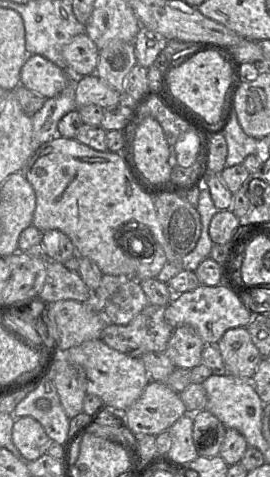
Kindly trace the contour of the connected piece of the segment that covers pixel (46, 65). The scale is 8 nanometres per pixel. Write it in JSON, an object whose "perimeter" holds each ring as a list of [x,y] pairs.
{"perimeter":[[[30,55],[20,70],[20,85],[47,99],[59,95],[68,84],[68,75],[41,55]]]}

